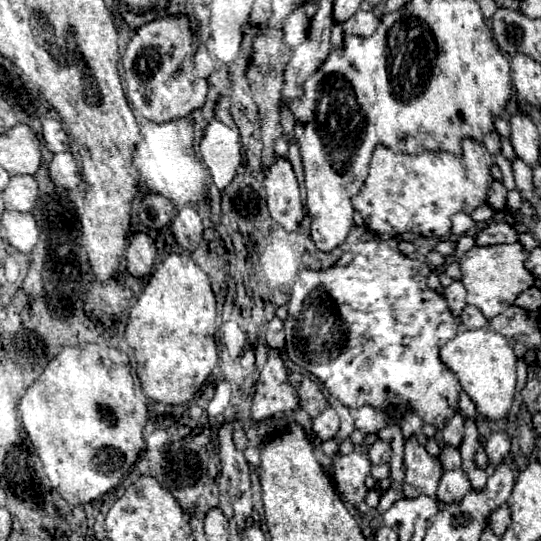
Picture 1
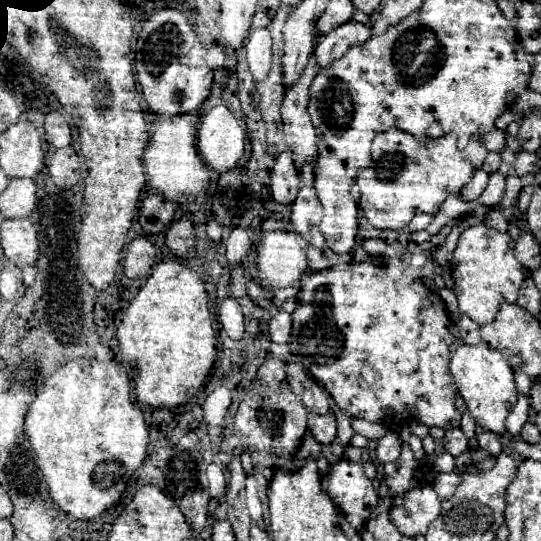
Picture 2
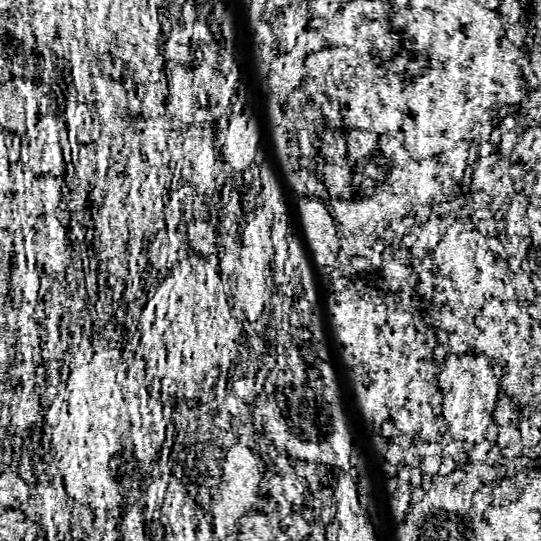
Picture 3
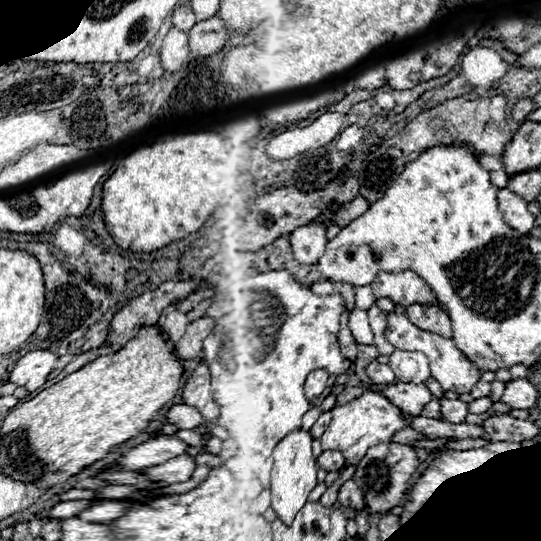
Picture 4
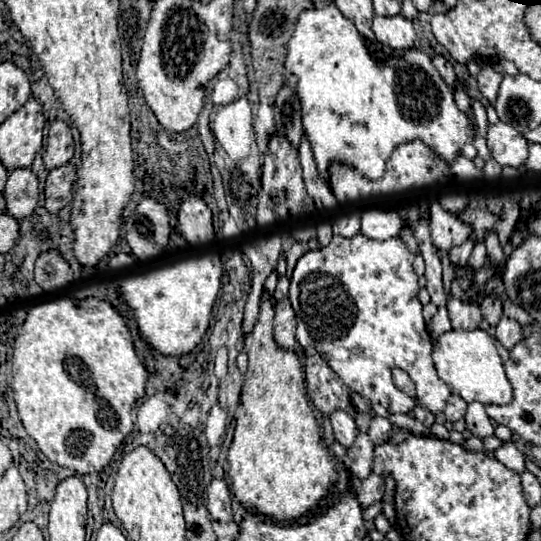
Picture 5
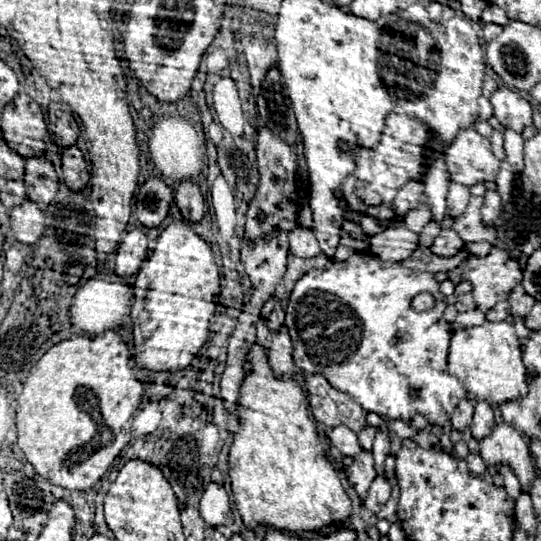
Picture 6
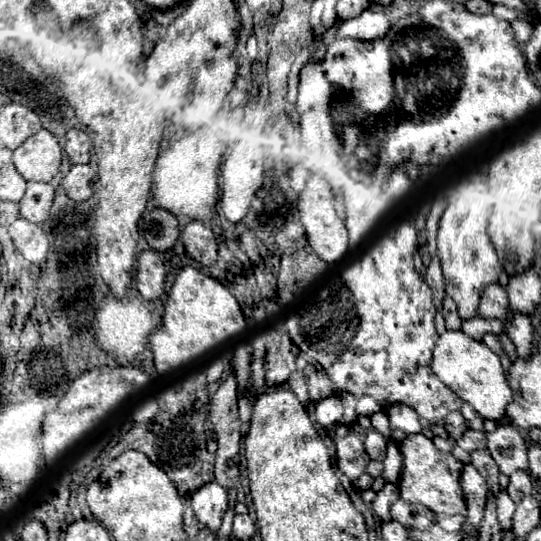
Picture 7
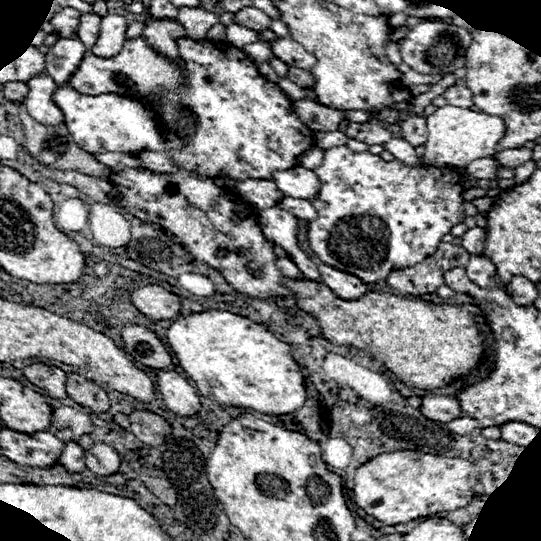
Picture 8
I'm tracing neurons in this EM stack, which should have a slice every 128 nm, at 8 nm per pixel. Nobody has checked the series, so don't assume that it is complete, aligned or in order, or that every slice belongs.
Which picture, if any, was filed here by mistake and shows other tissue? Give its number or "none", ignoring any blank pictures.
none

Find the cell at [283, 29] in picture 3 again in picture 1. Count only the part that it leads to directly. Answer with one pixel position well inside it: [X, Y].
[348, 3]

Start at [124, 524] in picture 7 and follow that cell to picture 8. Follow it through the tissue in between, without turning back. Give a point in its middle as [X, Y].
[405, 487]

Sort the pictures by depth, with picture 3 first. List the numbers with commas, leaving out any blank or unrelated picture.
3, 2, 1, 7, 4, 6, 5, 8

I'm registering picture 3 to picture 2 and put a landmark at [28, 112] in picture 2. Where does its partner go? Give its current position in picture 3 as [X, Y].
[55, 104]

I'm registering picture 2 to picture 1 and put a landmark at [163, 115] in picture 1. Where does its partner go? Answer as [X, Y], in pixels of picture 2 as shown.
[171, 107]

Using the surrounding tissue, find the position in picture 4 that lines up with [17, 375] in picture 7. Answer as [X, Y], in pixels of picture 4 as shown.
[72, 105]

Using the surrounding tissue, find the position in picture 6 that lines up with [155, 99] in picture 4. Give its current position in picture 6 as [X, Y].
[45, 272]

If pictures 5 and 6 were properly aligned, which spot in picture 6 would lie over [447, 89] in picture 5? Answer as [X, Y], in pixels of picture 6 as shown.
[441, 48]

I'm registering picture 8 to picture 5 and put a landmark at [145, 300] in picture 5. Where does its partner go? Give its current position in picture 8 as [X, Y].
[253, 399]

